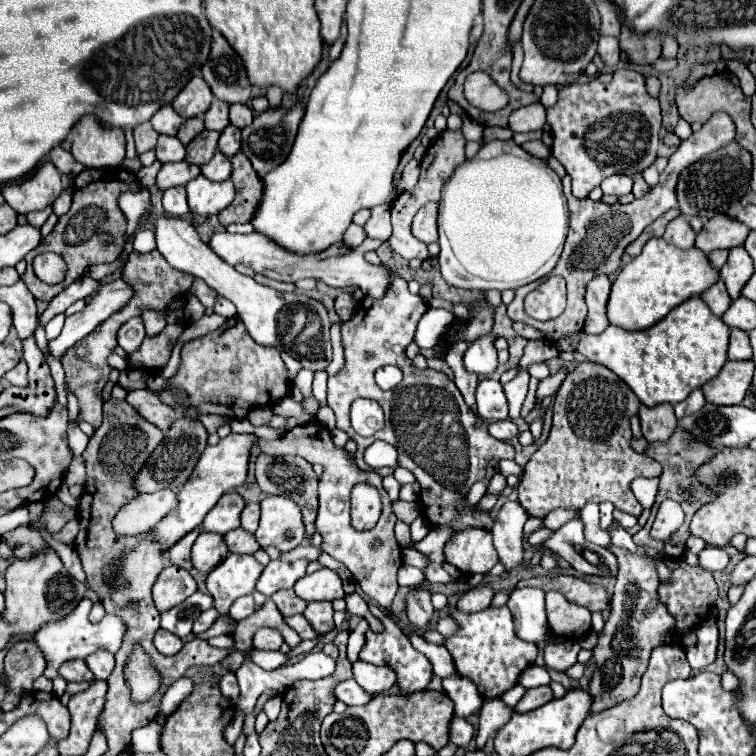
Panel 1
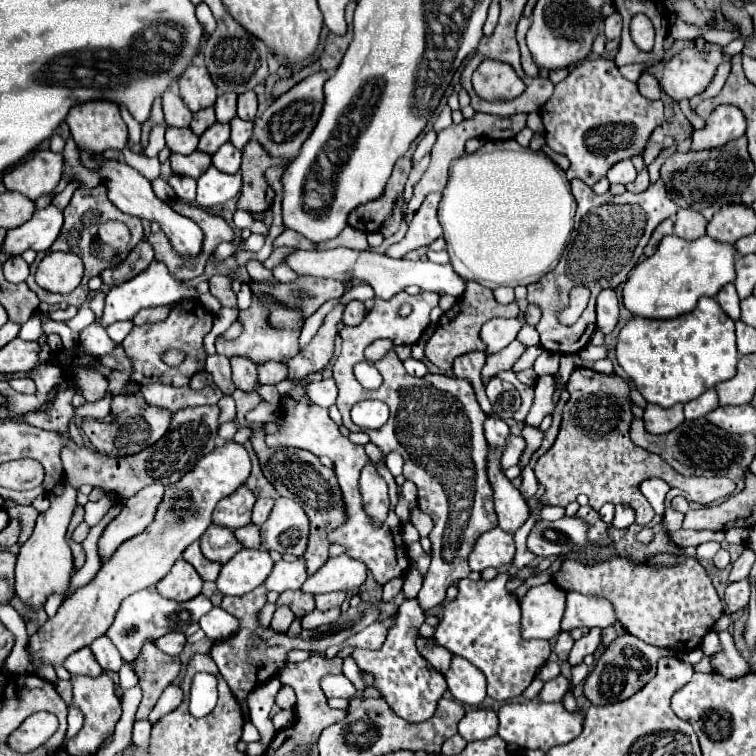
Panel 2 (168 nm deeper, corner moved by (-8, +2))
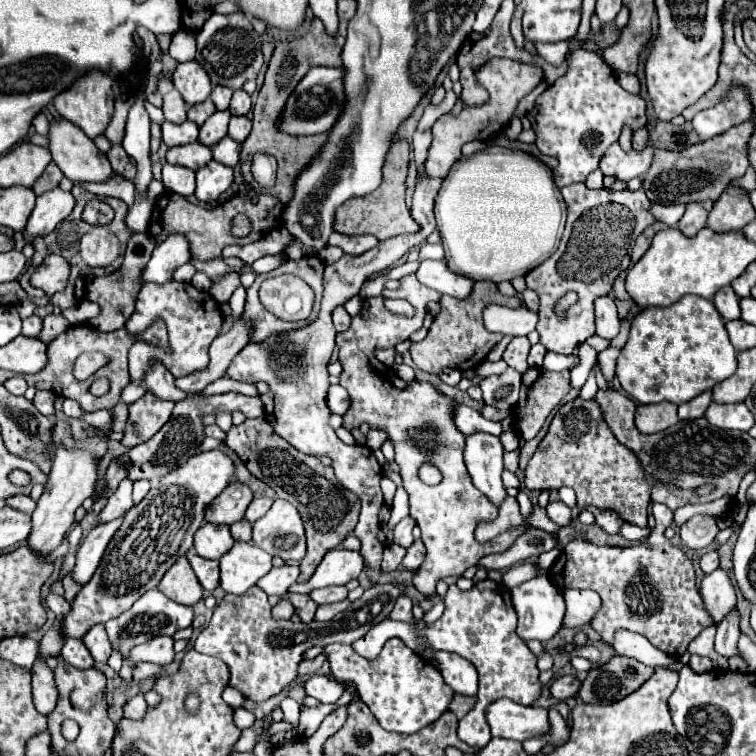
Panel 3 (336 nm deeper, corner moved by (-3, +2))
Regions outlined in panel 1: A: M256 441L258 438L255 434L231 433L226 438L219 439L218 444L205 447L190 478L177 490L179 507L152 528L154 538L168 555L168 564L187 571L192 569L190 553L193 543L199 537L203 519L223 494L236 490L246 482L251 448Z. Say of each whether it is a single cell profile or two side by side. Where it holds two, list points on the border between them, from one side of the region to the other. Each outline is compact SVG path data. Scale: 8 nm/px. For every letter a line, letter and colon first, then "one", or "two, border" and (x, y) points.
A: two, border (200, 528), (197, 526), (191, 529), (165, 550)

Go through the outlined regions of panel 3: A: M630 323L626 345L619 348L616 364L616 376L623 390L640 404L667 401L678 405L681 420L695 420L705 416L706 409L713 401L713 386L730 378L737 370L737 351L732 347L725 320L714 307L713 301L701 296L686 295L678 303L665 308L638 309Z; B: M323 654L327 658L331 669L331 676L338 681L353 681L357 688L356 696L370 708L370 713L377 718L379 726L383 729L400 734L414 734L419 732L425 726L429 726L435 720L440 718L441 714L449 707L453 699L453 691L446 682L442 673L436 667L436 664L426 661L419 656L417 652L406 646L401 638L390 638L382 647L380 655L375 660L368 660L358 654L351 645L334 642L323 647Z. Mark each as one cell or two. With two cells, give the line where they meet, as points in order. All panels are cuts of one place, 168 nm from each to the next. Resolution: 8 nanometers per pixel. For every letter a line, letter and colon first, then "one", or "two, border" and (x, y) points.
A: two, border (710, 391), (707, 390), (699, 393), (678, 405)
B: one

